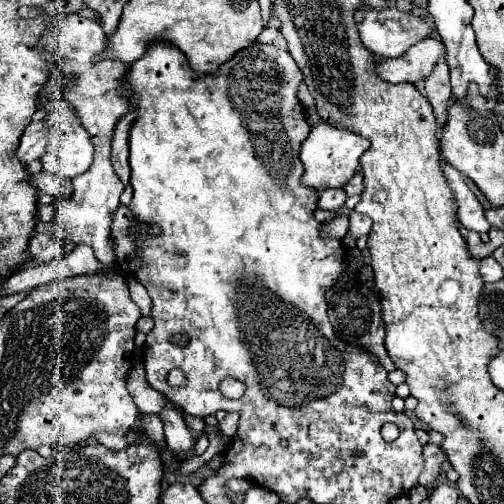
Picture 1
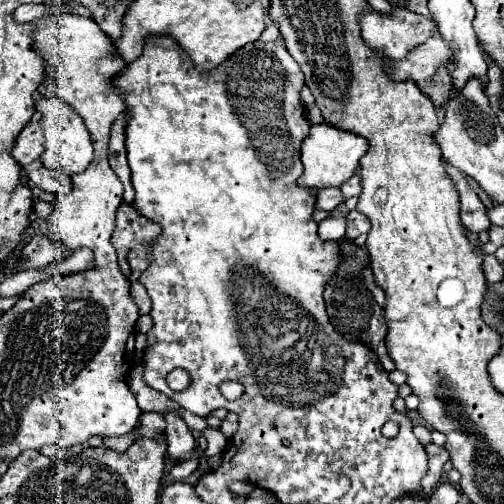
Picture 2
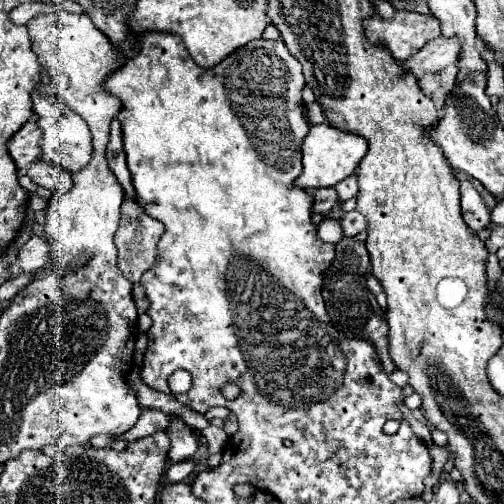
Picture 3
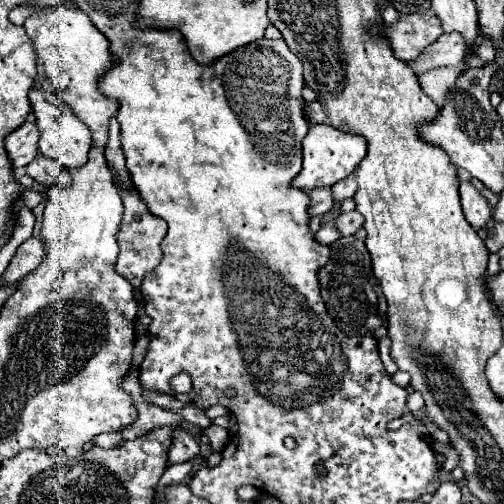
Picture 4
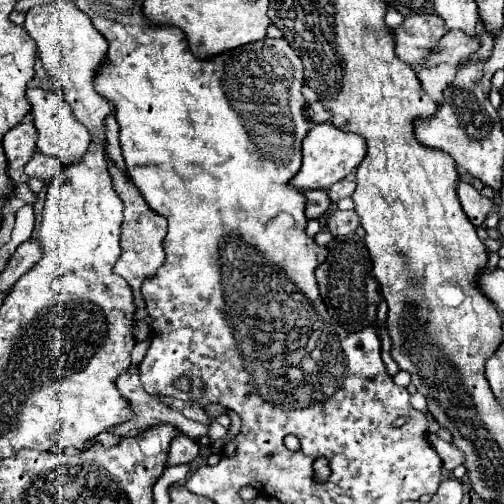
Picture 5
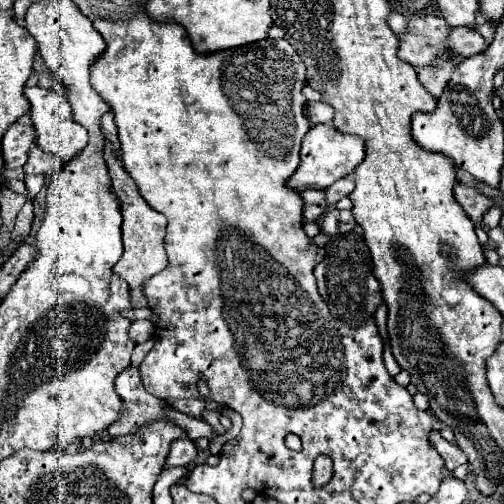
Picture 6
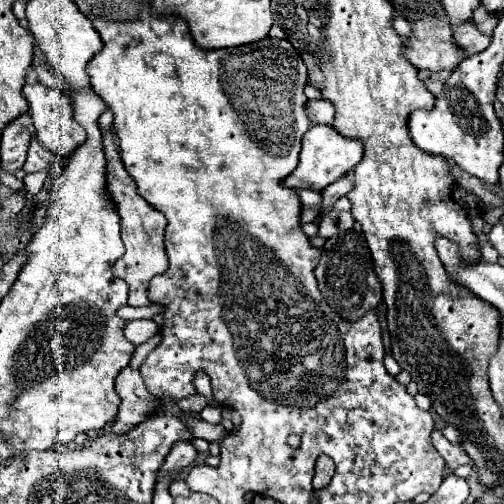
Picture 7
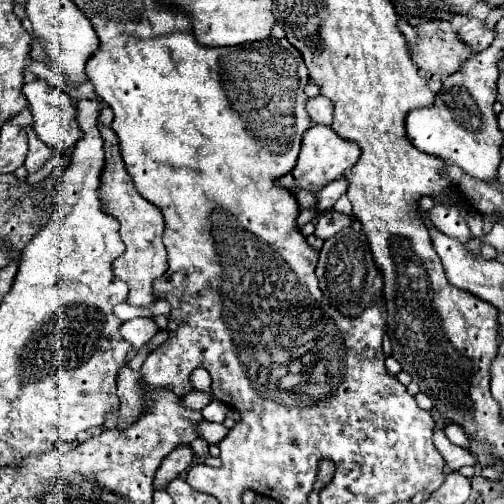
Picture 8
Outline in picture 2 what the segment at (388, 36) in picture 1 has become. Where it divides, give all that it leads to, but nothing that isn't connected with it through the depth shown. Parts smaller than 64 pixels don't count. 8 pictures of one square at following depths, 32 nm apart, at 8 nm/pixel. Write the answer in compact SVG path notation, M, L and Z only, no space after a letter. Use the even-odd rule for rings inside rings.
M392 8L390 14L380 14L380 12L370 10L366 14L358 14L358 22L360 22L360 30L362 30L362 40L372 50L376 50L378 54L384 54L392 60L404 58L416 44L422 44L430 36L438 36L436 24L432 20L428 20L426 16L418 16L410 10L404 10L404 8Z

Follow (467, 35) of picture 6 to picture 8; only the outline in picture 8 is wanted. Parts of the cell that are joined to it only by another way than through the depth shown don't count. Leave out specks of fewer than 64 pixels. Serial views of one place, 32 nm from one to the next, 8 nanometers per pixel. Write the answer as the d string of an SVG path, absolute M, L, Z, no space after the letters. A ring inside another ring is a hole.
M470 18L470 22L466 22L464 26L458 28L458 38L470 46L474 52L482 52L484 48L488 48L492 44L494 38L494 28L484 28L484 22Z

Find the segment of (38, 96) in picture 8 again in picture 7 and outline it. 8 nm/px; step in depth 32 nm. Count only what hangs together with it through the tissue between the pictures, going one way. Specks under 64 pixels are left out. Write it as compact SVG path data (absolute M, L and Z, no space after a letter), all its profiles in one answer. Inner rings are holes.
M42 84L24 86L24 96L30 104L30 116L32 116L32 122L34 122L38 142L46 150L56 154L58 158L70 158L74 154L74 150L86 142L86 130L76 120L72 120L74 116L72 116L70 98L60 94L58 90L44 88Z

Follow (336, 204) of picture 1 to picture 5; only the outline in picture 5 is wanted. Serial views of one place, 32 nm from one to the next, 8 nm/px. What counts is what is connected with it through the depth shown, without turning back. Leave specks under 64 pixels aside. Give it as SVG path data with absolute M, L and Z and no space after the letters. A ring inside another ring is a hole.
M308 190L306 192L308 198L308 206L306 206L306 216L312 218L320 218L328 212L328 208L332 206L330 198L328 198L328 190Z

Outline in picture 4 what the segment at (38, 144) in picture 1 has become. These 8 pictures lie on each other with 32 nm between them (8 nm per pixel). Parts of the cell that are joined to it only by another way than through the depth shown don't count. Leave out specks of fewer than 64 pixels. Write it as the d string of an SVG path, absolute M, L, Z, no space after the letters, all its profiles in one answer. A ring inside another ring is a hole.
M26 120L18 130L14 130L6 138L6 152L14 168L24 168L28 166L28 162L36 158L36 154L40 152L38 138L40 138L40 130L32 120Z

